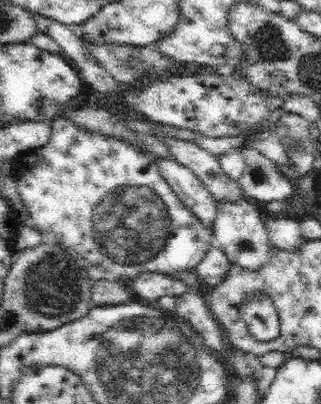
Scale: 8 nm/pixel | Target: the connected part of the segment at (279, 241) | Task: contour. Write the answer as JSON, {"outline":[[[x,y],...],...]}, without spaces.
{"outline":[[[266,218],[266,230],[270,243],[277,249],[296,251],[305,239],[300,232],[300,221],[290,218]]]}

